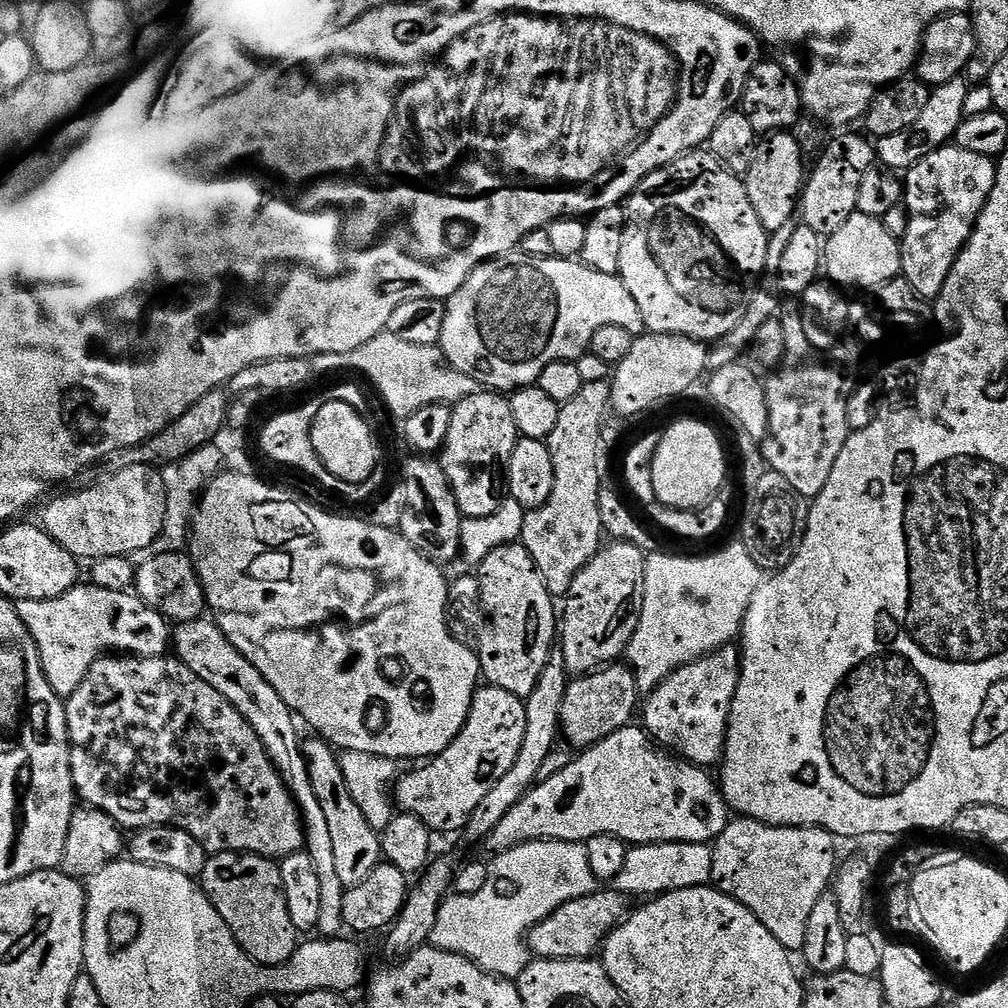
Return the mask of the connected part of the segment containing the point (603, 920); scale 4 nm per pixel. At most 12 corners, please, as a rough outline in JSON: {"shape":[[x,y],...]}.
{"shape":[[612,886],[558,906],[529,932],[541,960],[586,960],[630,911]]}

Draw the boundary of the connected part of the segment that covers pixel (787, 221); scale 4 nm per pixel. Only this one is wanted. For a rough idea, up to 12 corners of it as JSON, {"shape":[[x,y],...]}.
{"shape":[[791,131],[759,145],[746,173],[771,234],[789,227],[804,191],[804,152]]}

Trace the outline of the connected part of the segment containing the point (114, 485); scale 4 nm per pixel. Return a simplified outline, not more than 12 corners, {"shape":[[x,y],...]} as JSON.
{"shape":[[121,467],[42,521],[77,561],[147,553],[167,498],[155,467]]}

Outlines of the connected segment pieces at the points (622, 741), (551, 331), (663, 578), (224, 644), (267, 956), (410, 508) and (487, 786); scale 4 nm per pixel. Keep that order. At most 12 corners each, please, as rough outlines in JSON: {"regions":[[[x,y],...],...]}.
{"regions":[[[629,726],[494,826],[535,840],[708,844],[730,819],[703,767]],[[520,250],[446,303],[440,351],[501,394],[645,331],[619,275]],[[743,543],[647,557],[626,653],[641,693],[741,635]],[[211,619],[174,652],[250,722],[304,821],[318,874],[315,931],[345,931],[326,814],[297,717]],[[209,855],[198,883],[250,959],[296,953],[280,865]],[[439,459],[404,464],[399,532],[428,560],[460,556],[462,517]],[[477,687],[454,742],[394,785],[433,833],[459,833],[514,766],[521,697]]]}

